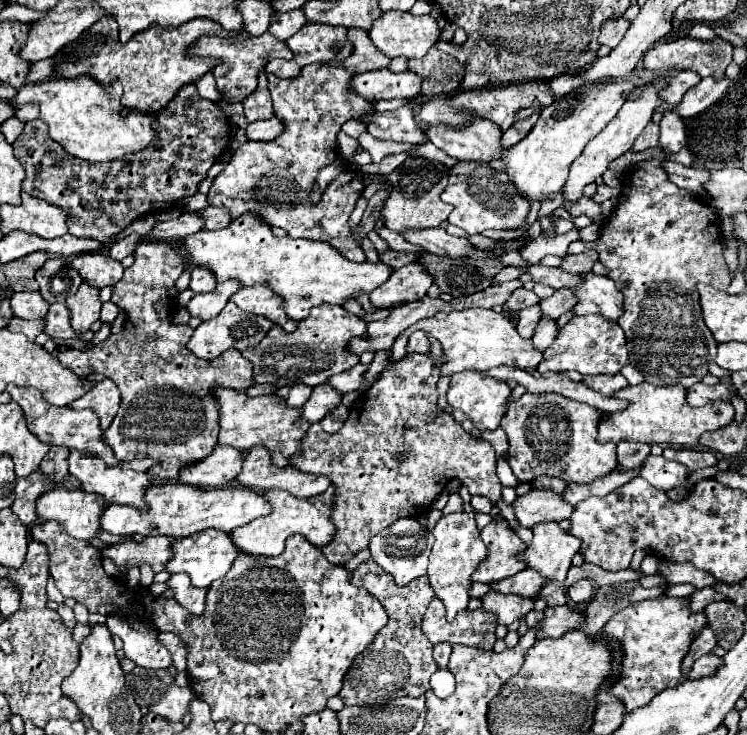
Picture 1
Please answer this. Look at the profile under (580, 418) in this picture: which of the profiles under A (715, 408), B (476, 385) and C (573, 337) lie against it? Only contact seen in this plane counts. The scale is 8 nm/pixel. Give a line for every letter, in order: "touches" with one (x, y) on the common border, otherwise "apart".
A: touches (597, 434)
B: touches (502, 416)
C: apart

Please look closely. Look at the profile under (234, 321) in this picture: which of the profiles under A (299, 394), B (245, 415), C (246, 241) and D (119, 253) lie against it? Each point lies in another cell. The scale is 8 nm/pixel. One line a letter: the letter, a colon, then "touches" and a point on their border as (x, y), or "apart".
A: apart
B: apart
C: apart
D: apart

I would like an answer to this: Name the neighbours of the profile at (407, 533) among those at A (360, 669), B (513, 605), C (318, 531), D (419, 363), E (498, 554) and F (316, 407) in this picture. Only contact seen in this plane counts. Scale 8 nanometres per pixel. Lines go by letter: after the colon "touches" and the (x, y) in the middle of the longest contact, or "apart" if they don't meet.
A: touches (392, 575)
B: apart
C: apart
D: touches (389, 526)
E: apart
F: apart

